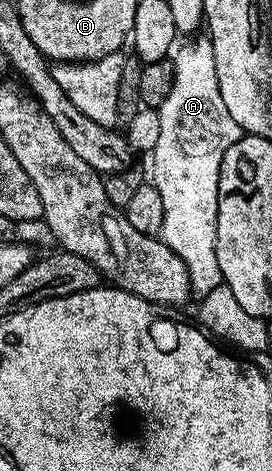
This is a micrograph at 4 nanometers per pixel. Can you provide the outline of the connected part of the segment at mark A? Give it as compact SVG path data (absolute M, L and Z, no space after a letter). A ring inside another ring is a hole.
M209 38L194 40L191 44L179 43L172 52L174 81L168 98L157 107L160 120L160 138L152 151L154 176L152 182L164 198L164 222L160 239L184 262L190 279L190 291L204 297L222 283L220 262L216 262L216 226L218 225L218 179L220 166L228 146L244 135L241 126L228 114L224 98L220 96L220 82L216 78L216 62Z

